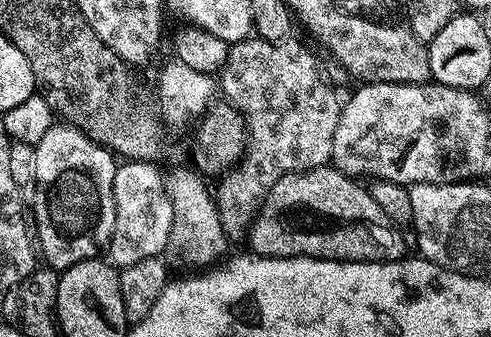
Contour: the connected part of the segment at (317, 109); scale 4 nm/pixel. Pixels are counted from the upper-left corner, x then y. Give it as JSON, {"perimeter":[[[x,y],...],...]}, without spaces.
{"perimeter":[[[249,36],[243,42],[231,43],[228,47],[228,55],[224,61],[224,65],[218,71],[219,77],[232,78],[232,102],[231,105],[239,110],[242,115],[242,123],[246,131],[246,141],[238,161],[227,172],[219,175],[216,190],[214,186],[214,201],[216,204],[216,211],[220,217],[220,223],[224,229],[225,235],[229,239],[240,238],[243,239],[253,218],[256,217],[256,211],[260,209],[260,204],[264,200],[264,195],[268,193],[274,184],[278,184],[278,180],[282,175],[289,172],[299,172],[301,170],[313,170],[315,166],[326,166],[331,163],[332,149],[334,148],[334,128],[338,128],[338,116],[340,115],[340,107],[342,105],[341,99],[336,99],[336,94],[327,86],[326,83],[320,79],[320,70],[316,67],[316,60],[311,52],[304,46],[299,46],[296,40],[289,40],[286,42],[263,42],[261,38]]]}

